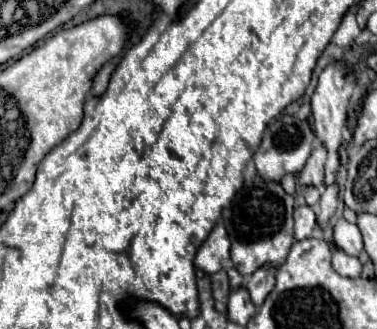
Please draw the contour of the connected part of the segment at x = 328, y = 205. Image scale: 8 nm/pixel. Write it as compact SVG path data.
M331 185L331 187L325 187L323 189L323 195L321 195L321 201L319 201L319 207L317 207L317 221L319 221L319 227L325 227L331 219L331 215L335 213L335 207L337 207L337 185Z

